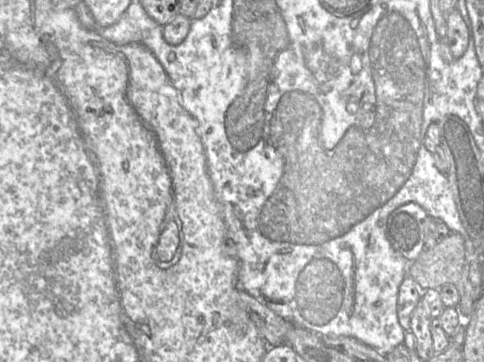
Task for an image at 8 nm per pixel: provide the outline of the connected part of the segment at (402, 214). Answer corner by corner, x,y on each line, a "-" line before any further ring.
417,203
396,208
388,217
386,235
394,250
408,261
416,260
425,250
429,215

